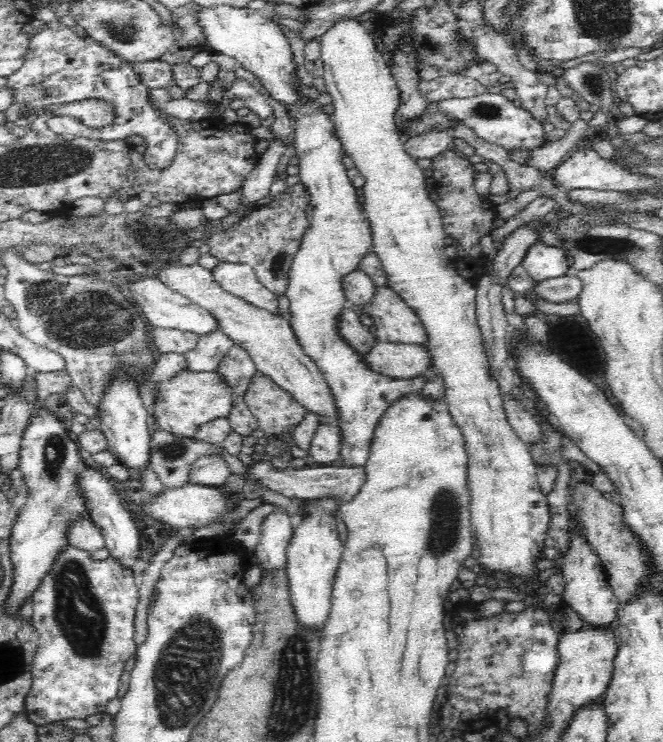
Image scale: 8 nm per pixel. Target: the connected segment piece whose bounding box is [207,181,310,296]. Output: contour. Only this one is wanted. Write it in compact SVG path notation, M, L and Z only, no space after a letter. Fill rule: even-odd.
M302 181L287 189L274 200L254 209L226 232L212 234L207 240L210 254L219 261L251 266L259 281L268 290L281 296L287 290L288 272L300 250L302 238L308 230L310 193Z

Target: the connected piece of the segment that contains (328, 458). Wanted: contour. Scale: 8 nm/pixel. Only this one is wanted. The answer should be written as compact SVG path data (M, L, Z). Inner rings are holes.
M337 423L320 424L315 428L310 442L309 456L318 466L332 466L340 459L340 436Z

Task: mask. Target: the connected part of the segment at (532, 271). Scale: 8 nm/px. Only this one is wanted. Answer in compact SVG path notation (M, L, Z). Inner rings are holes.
M542 239L530 243L520 265L534 281L565 276L570 268L566 251Z

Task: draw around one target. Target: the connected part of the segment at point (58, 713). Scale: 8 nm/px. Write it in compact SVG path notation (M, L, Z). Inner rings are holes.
M70 544L64 545L30 598L33 603L32 622L38 631L39 642L25 709L30 721L37 726L72 718L85 720L92 714L104 713L108 702L118 694L124 666L136 650L134 618L139 591L134 570L112 555L105 560L96 560L92 553Z

